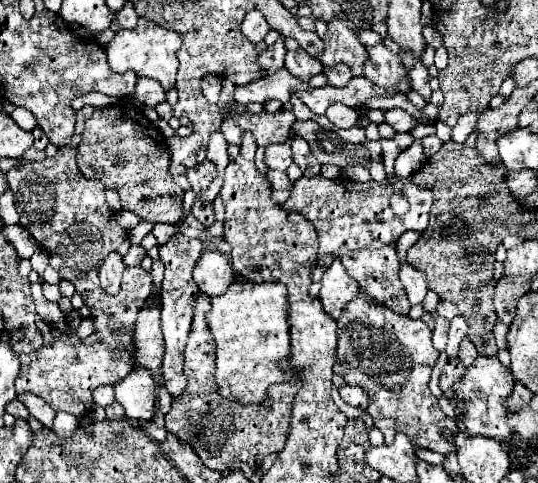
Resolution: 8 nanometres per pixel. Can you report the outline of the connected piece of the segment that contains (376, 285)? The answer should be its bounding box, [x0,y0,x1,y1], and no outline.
[284,176,434,314]

